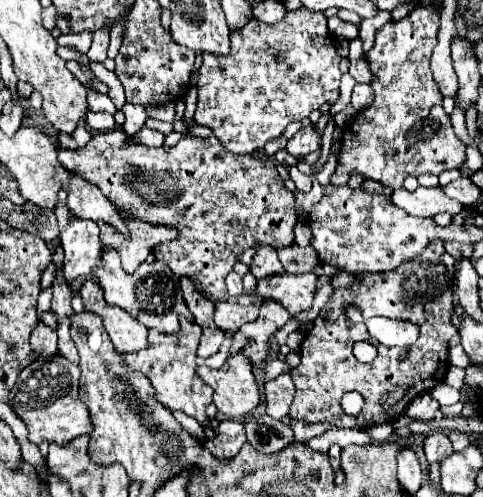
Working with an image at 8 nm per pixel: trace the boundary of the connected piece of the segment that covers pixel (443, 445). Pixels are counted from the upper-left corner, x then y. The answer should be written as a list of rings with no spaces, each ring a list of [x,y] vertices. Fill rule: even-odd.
[[[441,431],[429,433],[425,443],[423,443],[423,449],[425,449],[425,457],[429,459],[429,463],[443,461],[445,457],[449,457],[453,453],[449,437],[445,433],[441,433]]]

